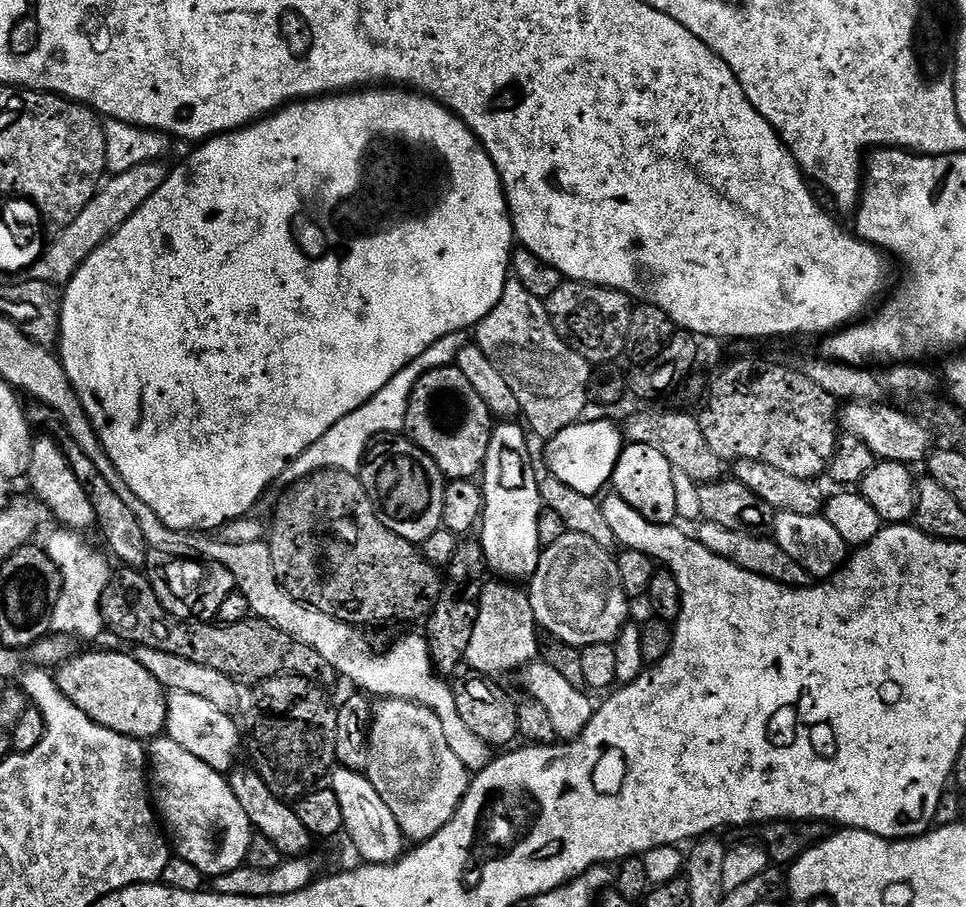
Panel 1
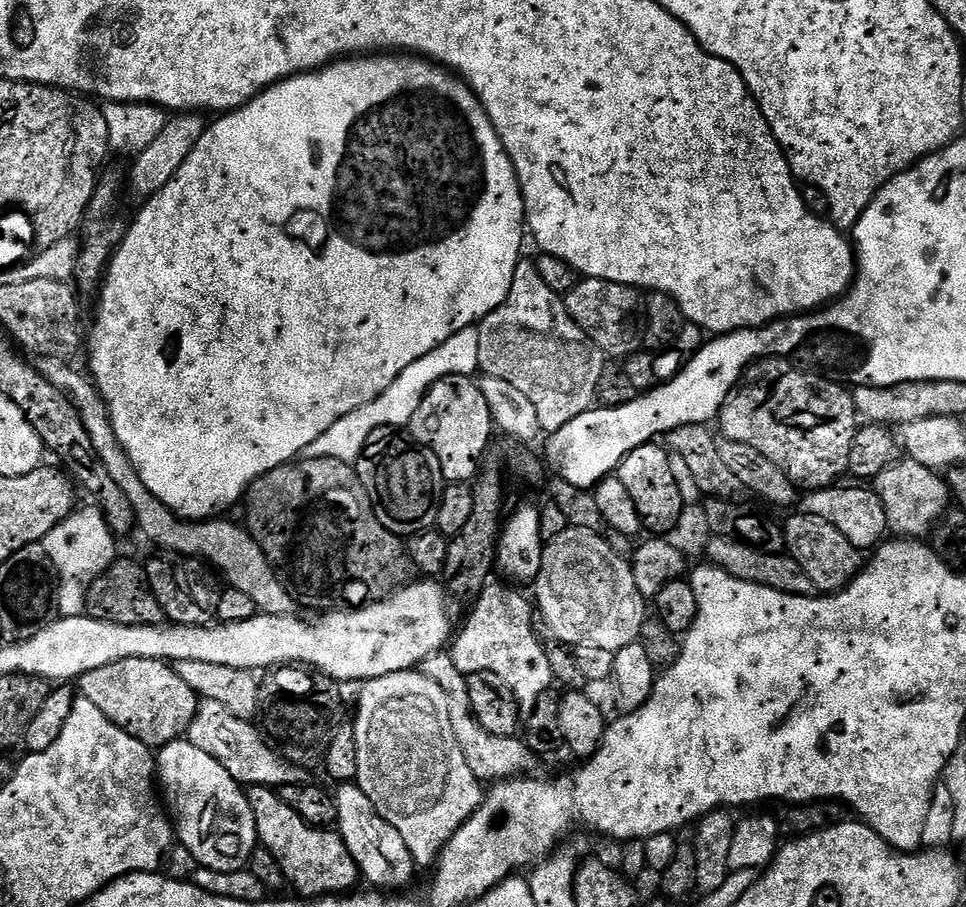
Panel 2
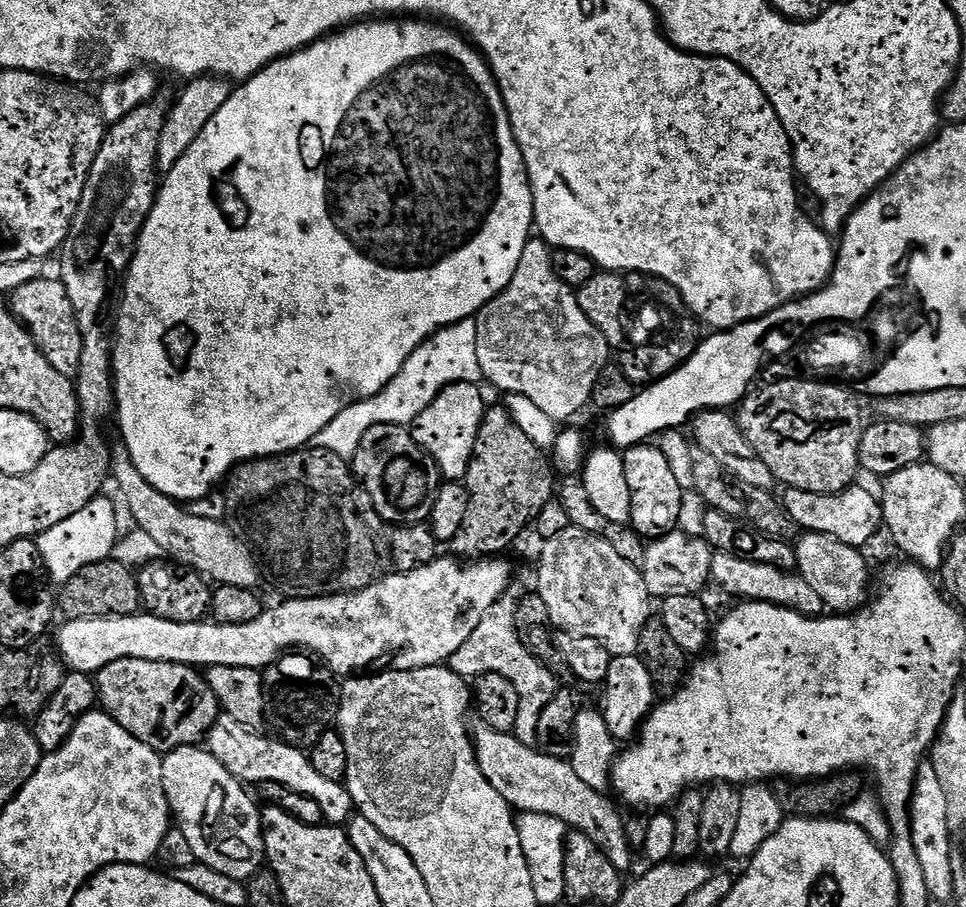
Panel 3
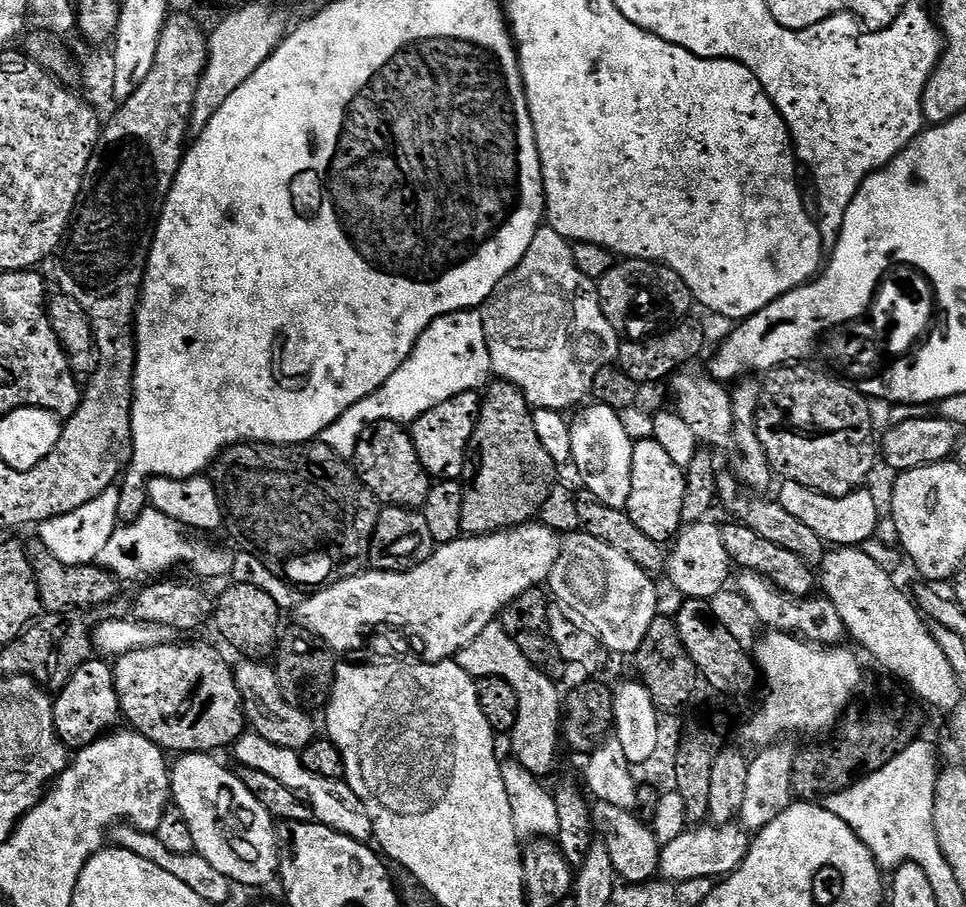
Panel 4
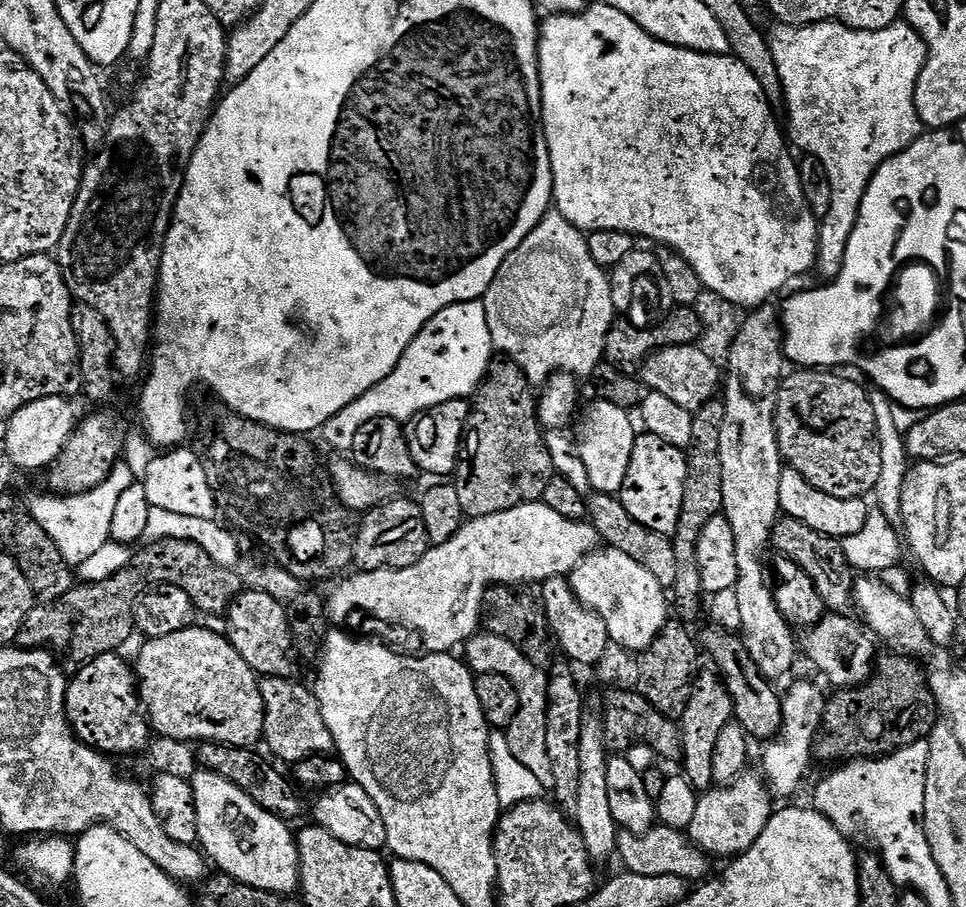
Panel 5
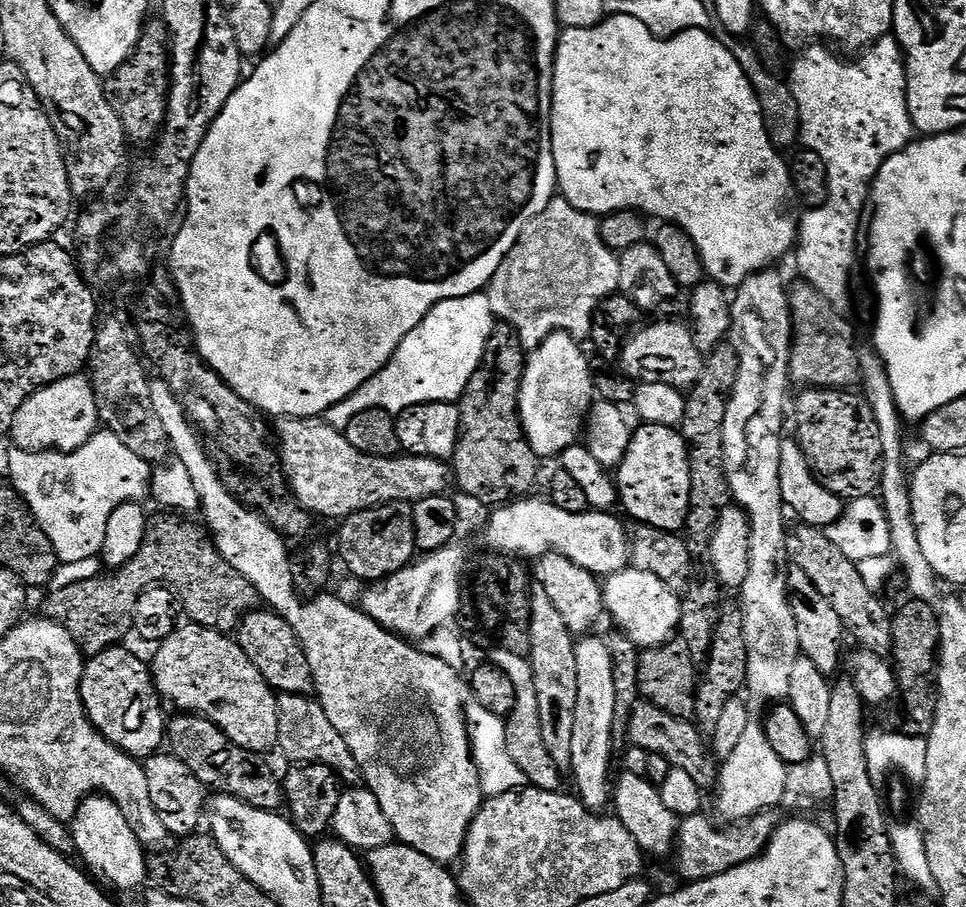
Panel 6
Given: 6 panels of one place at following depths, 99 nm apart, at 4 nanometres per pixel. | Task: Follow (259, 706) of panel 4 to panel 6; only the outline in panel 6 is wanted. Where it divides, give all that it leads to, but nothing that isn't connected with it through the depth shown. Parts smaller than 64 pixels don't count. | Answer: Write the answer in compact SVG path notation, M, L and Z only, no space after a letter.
M277 695L278 726L280 727L280 739L278 748L285 758L293 765L297 764L321 764L330 766L341 781L348 786L356 786L361 783L360 767L350 750L346 746L346 738L334 730L334 722L326 718L326 710L322 710L320 701L311 695Z

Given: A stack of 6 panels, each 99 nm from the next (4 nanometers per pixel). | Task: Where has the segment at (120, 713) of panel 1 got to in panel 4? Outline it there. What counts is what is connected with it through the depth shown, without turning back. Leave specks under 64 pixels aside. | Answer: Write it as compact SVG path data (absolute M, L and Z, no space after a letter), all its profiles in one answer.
M176 643L139 648L115 657L112 677L116 679L123 719L132 723L129 724L131 731L145 736L168 754L212 754L215 748L235 745L236 739L246 731L246 721L233 665L228 665L223 654L208 644Z

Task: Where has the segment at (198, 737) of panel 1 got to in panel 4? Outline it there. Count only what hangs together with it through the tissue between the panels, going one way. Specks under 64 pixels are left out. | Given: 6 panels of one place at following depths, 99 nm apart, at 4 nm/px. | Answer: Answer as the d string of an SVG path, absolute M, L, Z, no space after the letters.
M251 730L245 731L244 735L236 739L234 751L240 768L262 770L262 774L270 774L270 778L282 782L282 786L290 786L290 790L299 792L310 805L312 815L319 823L358 841L367 843L373 839L373 822L365 803L362 798L358 798L358 794L354 794L354 790L350 790L343 779L331 780L306 770L306 766L302 766L300 761L299 752L274 746L274 742L266 742L266 738Z

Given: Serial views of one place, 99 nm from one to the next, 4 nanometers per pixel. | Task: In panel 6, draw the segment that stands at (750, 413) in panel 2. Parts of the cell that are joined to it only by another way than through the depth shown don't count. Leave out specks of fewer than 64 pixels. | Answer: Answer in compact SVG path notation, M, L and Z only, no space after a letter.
M804 388L796 400L794 439L812 465L816 479L845 502L876 496L883 478L878 422L863 395L838 388Z

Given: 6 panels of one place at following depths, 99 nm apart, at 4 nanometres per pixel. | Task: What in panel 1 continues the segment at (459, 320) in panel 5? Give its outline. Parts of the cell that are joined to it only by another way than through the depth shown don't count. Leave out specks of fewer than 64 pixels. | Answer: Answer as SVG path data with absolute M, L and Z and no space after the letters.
M459 335L447 336L434 346L430 346L430 350L426 350L426 354L414 358L414 362L410 362L410 366L398 370L398 374L394 374L394 378L390 378L390 382L382 390L378 390L378 394L374 394L374 398L370 398L370 402L358 406L358 410L354 410L354 414L346 414L346 418L342 418L342 422L330 426L330 430L326 430L326 434L322 434L322 438L318 438L318 442L314 442L314 446L310 446L298 458L294 458L294 462L290 462L287 470L280 475L279 483L291 486L300 480L305 480L307 476L313 476L316 472L326 472L329 468L338 472L359 473L364 457L373 441L385 434L399 433L403 429L408 399L412 397L416 383L430 370L449 367L461 351L462 340Z

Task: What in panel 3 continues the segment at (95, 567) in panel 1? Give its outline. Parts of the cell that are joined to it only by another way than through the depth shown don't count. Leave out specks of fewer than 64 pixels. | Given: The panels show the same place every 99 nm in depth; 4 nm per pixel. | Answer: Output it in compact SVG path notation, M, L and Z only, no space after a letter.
M105 498L92 500L78 514L70 514L66 522L50 526L41 536L35 537L38 550L48 567L48 575L57 585L64 585L74 574L86 566L109 559L118 541L116 534L116 508Z

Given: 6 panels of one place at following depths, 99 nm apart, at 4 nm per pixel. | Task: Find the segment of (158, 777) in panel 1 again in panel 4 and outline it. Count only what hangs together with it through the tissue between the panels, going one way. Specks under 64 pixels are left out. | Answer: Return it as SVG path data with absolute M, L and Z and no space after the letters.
M184 754L170 768L170 796L182 818L186 818L190 834L194 834L196 852L237 885L275 881L280 866L280 845L276 842L274 817L246 790L235 771L223 768L212 759L216 758L208 754Z

